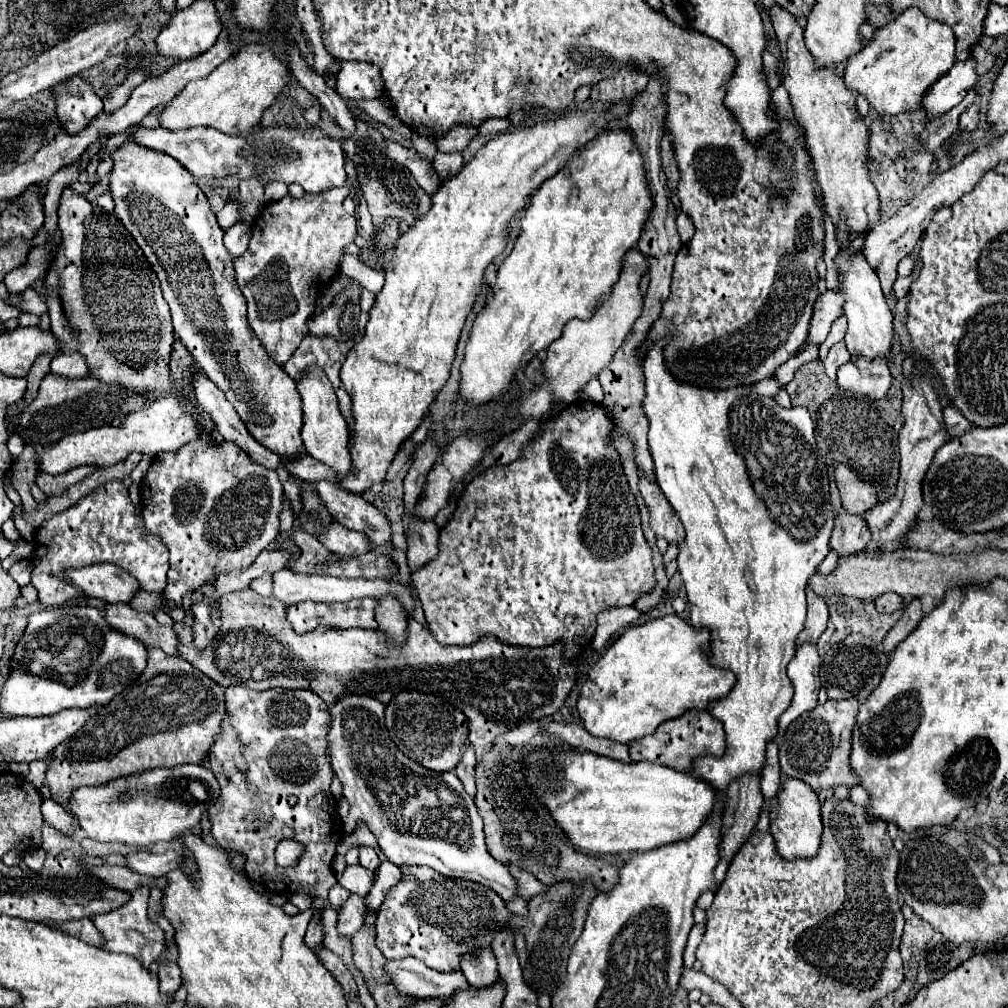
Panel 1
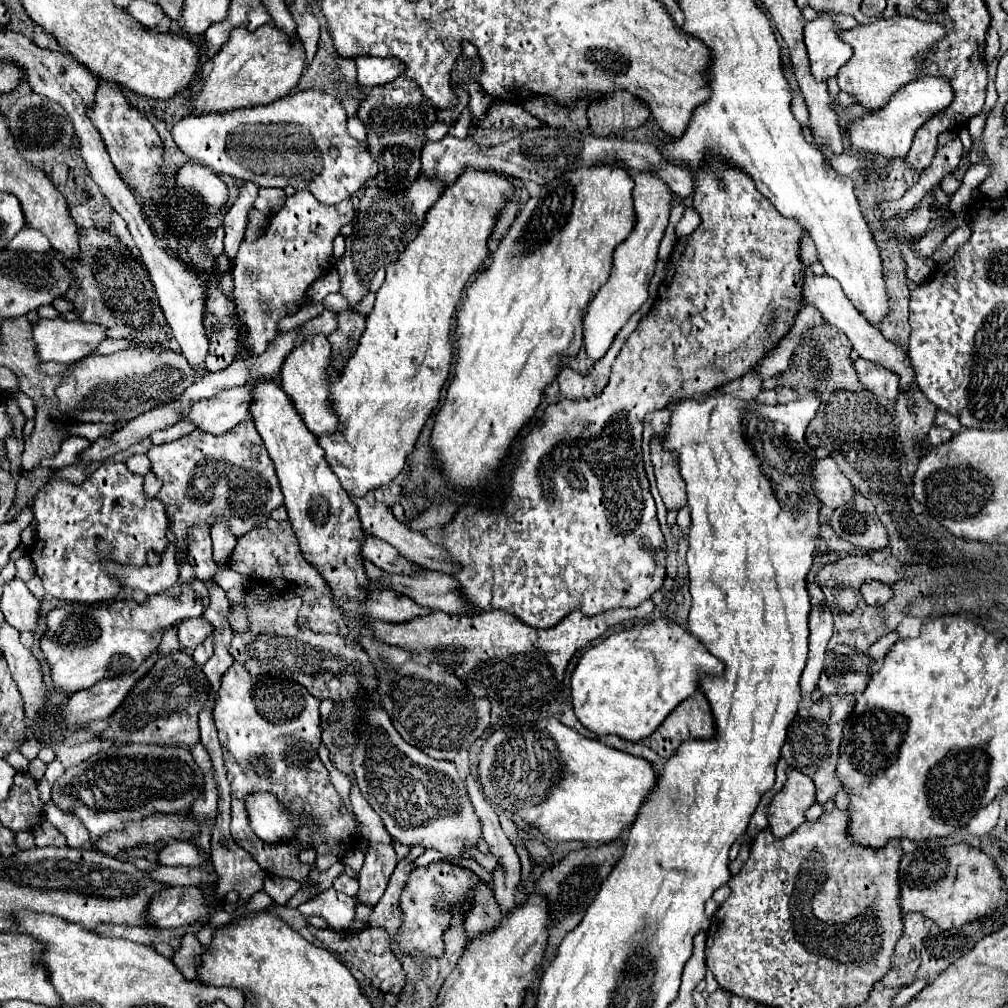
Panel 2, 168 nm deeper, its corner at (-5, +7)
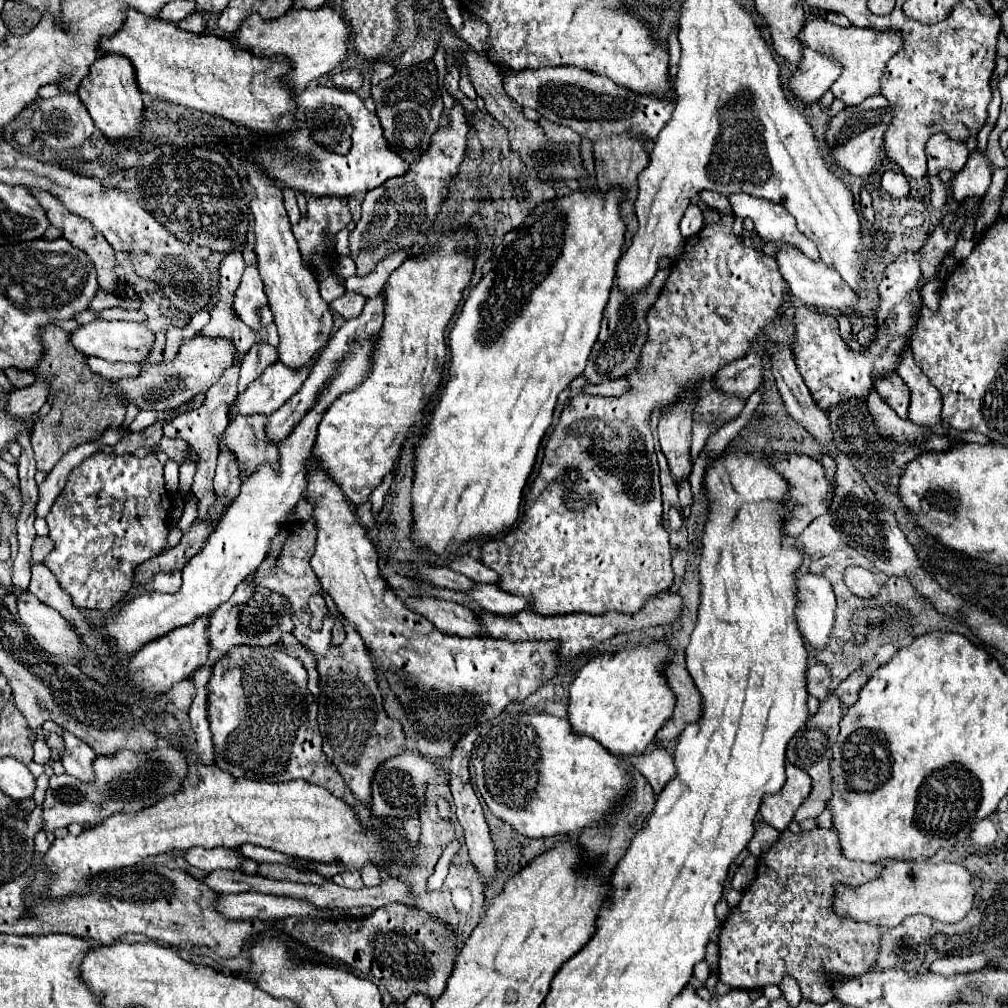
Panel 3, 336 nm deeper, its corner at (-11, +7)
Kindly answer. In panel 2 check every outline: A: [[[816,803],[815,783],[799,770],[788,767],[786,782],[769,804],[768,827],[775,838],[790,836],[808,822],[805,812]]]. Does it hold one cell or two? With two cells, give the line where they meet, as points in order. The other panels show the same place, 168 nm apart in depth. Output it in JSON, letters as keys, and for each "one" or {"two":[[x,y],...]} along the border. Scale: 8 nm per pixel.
{"A":"one"}

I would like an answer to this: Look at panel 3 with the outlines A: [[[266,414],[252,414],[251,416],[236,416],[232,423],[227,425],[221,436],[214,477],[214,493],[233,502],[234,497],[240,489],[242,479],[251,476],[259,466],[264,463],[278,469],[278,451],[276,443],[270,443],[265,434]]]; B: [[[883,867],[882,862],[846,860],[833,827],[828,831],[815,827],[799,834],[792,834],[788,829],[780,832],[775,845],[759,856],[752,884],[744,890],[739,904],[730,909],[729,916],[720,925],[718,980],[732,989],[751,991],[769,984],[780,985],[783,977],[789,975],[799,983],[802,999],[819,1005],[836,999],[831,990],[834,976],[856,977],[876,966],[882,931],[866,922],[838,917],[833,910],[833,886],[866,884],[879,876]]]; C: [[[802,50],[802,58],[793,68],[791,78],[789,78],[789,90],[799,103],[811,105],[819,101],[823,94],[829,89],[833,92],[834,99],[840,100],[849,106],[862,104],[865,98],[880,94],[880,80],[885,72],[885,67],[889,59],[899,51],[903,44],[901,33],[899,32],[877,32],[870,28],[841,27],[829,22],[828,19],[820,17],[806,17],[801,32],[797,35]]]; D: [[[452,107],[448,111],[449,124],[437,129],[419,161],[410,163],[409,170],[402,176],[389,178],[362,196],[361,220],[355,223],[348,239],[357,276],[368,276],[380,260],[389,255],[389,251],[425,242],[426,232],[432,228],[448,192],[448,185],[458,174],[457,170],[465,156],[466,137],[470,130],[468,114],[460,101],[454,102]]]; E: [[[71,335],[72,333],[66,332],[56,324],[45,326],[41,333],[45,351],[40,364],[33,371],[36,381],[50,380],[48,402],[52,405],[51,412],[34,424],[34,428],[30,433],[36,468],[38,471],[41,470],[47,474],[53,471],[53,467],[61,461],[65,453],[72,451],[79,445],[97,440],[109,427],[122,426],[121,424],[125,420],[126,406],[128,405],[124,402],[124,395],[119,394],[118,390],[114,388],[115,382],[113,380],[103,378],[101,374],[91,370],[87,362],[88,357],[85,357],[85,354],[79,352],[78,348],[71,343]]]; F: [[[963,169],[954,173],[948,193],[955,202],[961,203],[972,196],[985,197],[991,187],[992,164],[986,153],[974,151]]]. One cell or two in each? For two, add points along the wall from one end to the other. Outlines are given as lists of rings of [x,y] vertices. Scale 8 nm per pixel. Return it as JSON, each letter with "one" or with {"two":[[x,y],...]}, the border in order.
{"A":{"two":[[220,449],[229,448],[231,450],[236,459],[239,475],[242,478]]},"B":"one","C":{"two":[[804,48],[810,47],[834,59],[841,66],[841,71],[830,84],[830,89]]},"D":"one","E":"one","F":"one"}

